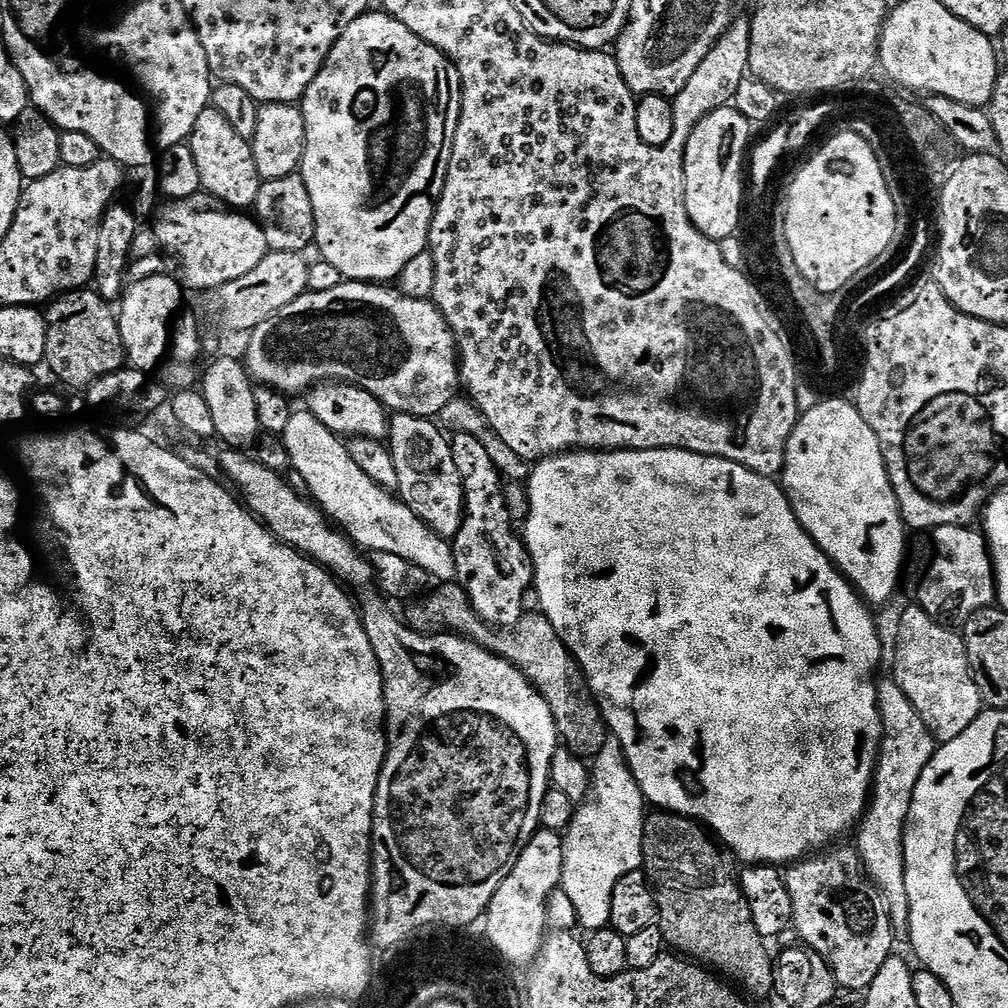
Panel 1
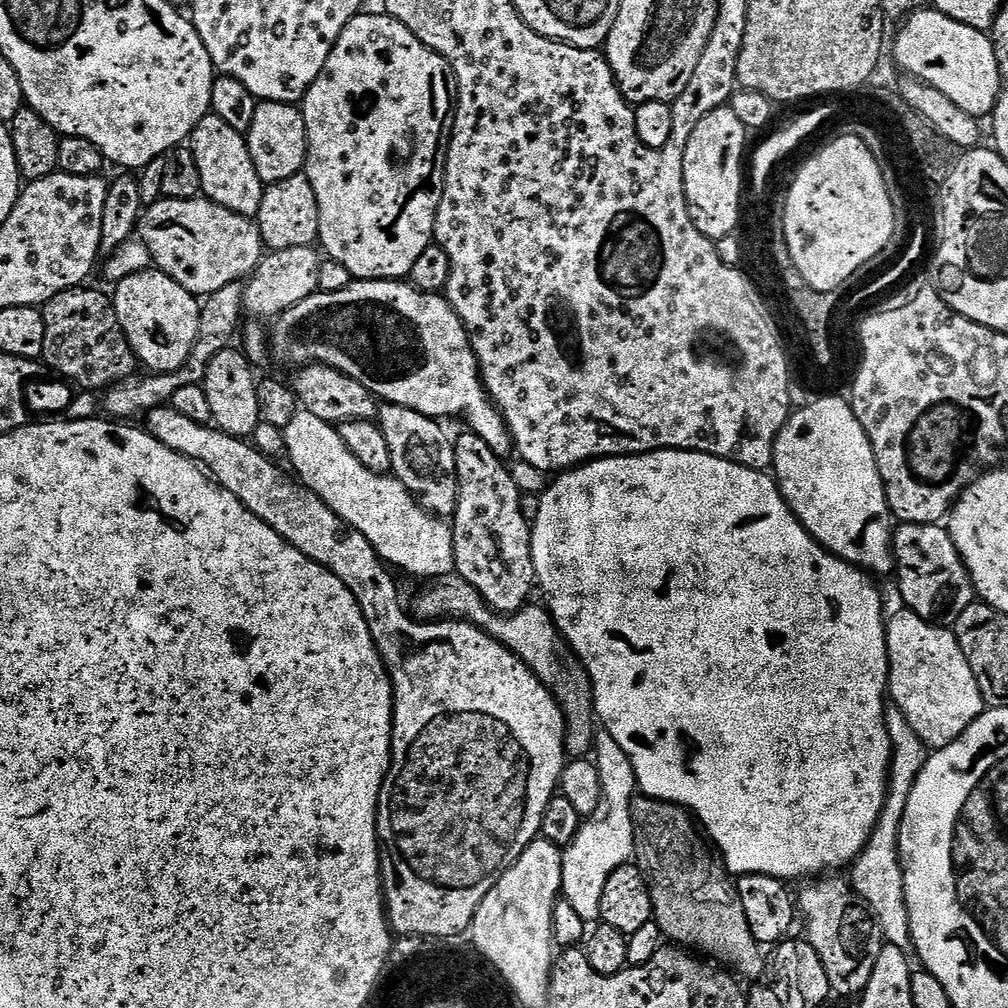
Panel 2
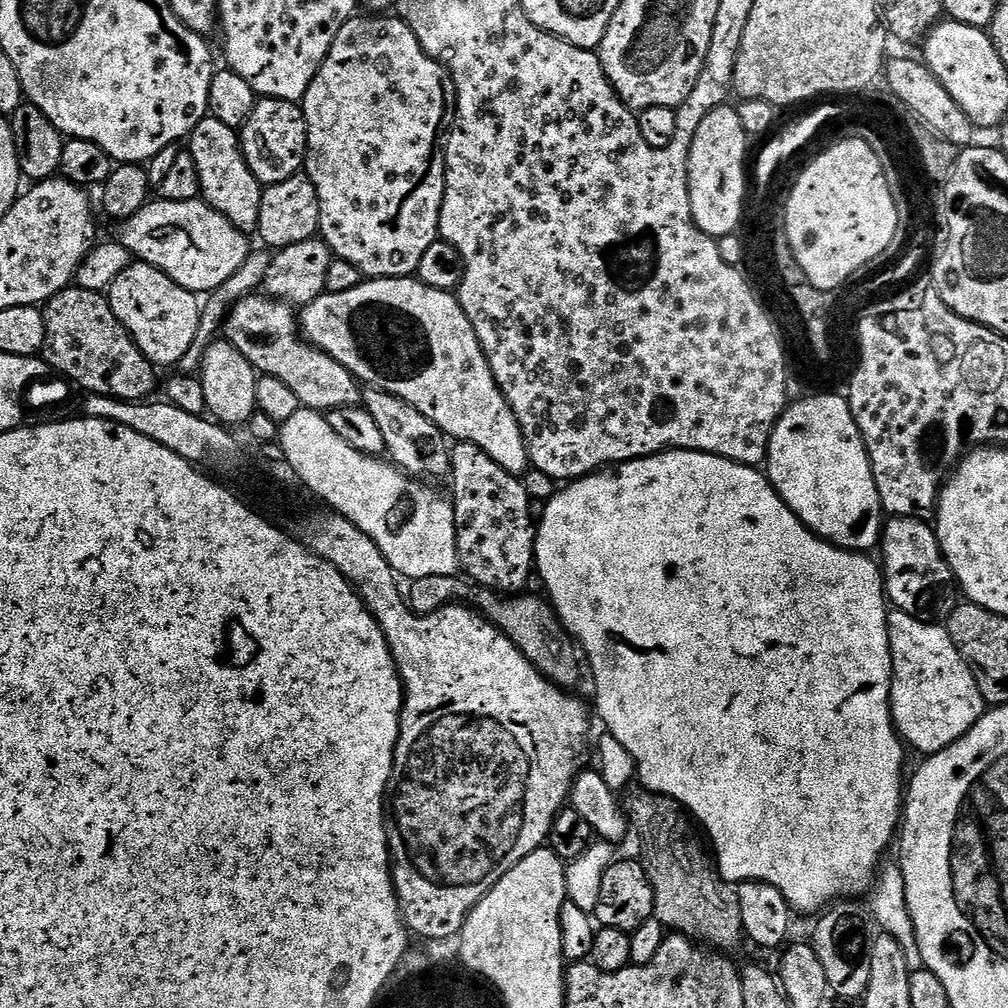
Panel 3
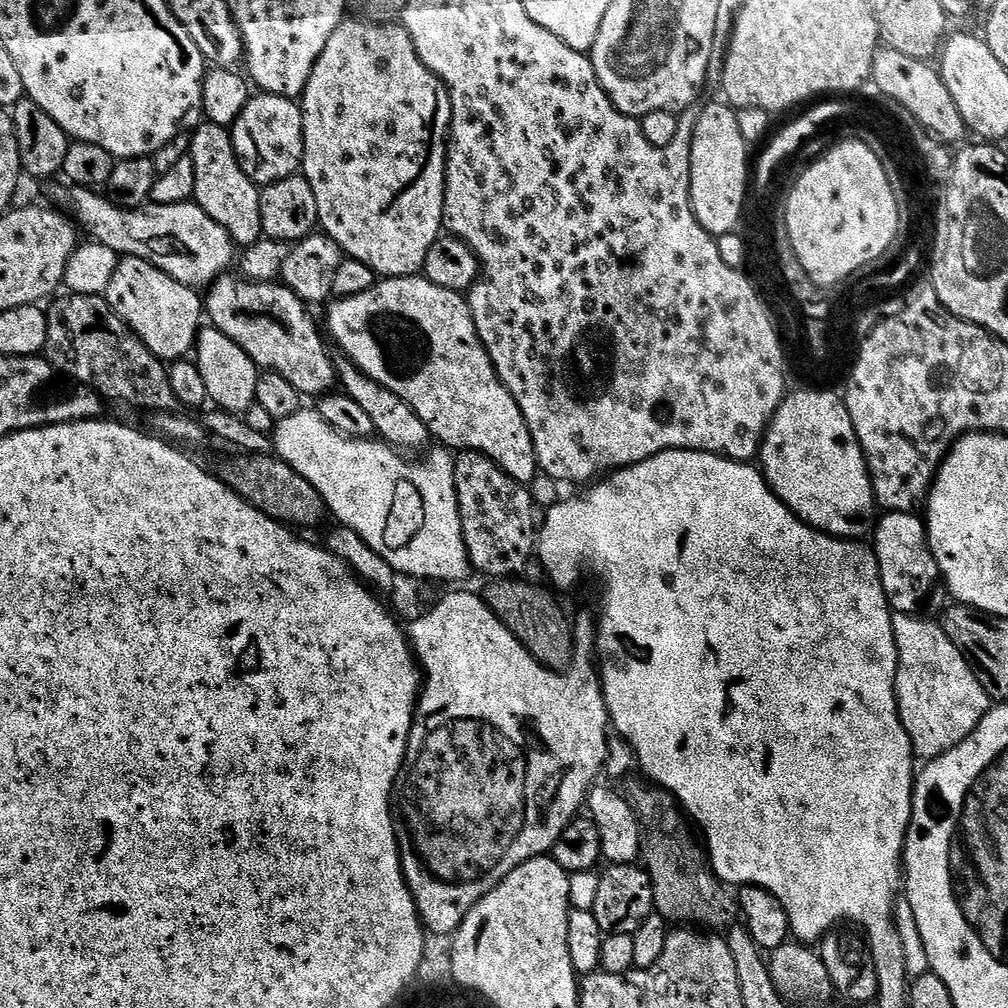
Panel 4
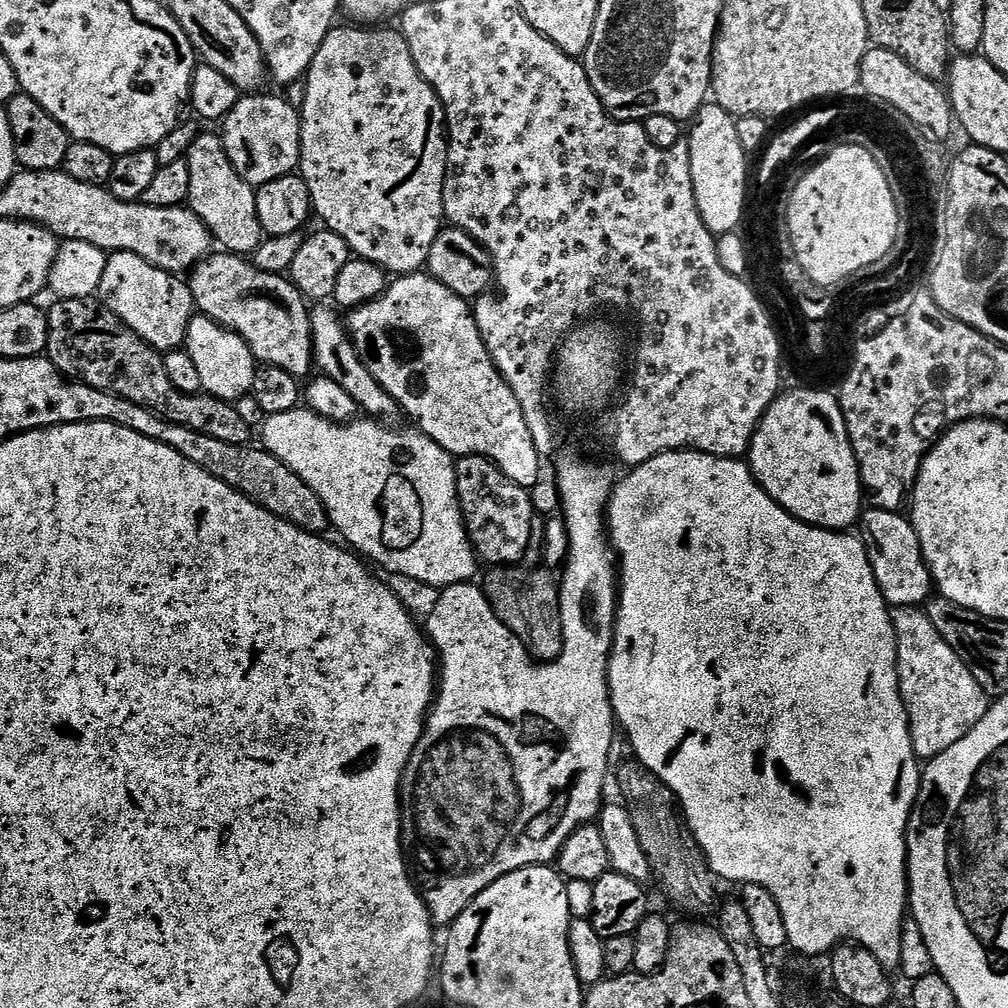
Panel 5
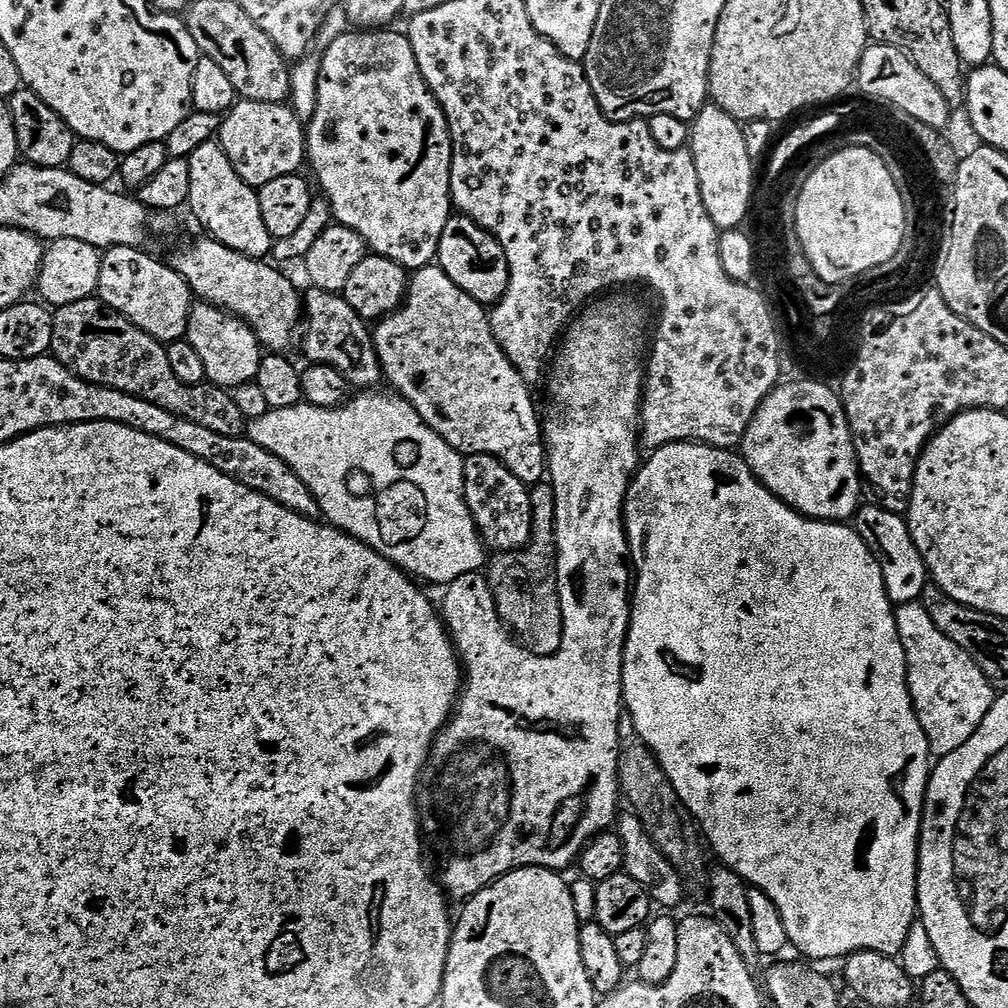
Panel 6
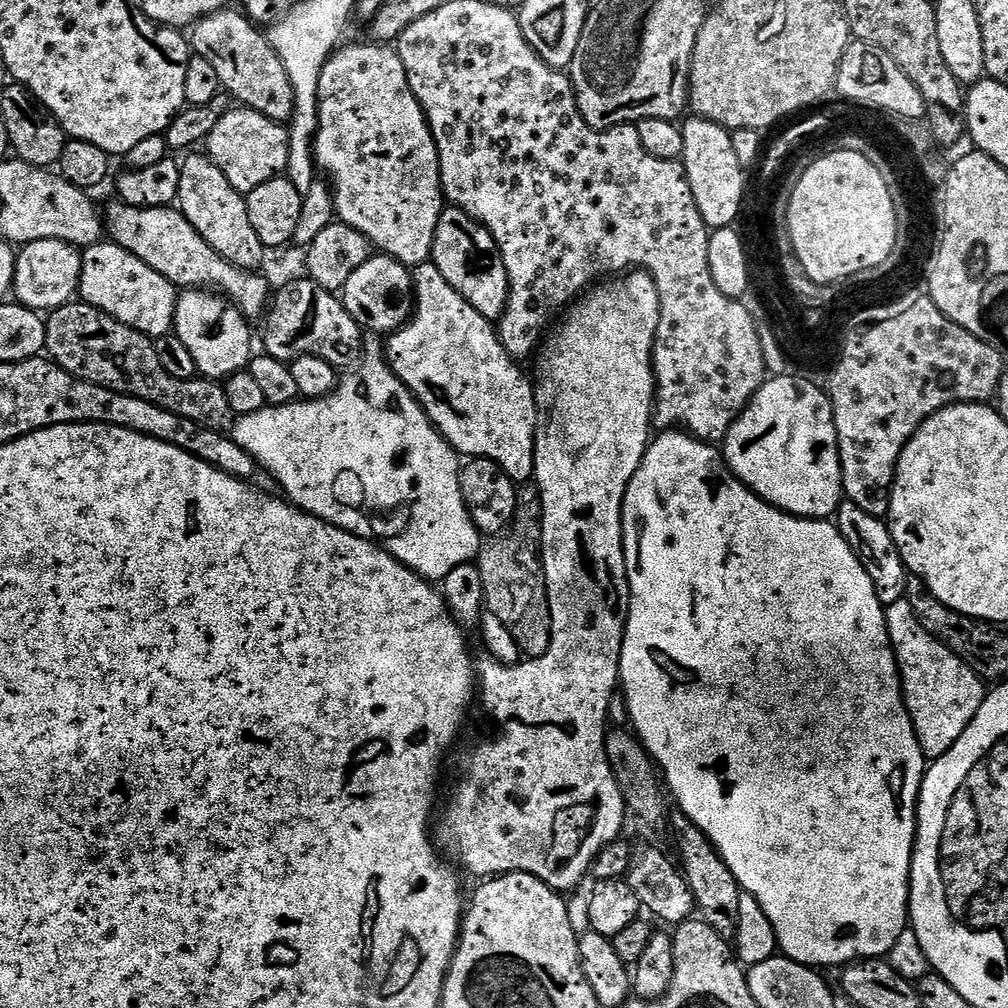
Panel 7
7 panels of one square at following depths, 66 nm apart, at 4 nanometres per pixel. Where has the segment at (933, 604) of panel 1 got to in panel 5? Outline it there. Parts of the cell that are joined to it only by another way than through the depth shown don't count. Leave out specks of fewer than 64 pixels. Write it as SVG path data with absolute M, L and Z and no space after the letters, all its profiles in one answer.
M869 507L862 516L862 539L868 547L870 566L874 570L874 578L882 590L885 602L893 609L915 609L933 595L934 581L916 532L912 528L911 519L907 515L900 515L904 514Z

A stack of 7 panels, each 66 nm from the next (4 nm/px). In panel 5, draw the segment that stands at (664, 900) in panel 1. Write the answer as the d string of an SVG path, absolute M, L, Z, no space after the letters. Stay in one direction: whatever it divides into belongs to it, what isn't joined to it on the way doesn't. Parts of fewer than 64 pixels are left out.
M624 772L620 776L620 792L624 795L633 828L637 831L638 842L649 860L651 875L660 879L660 888L668 895L672 904L688 912L700 912L708 908L715 898L712 889L713 873L710 871L704 851L696 844L692 832L678 807L676 795L652 772Z

